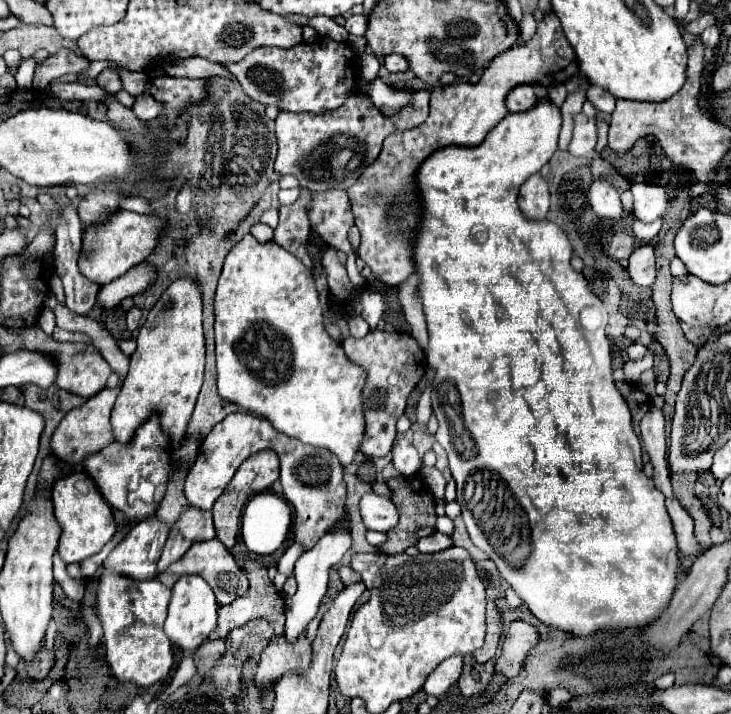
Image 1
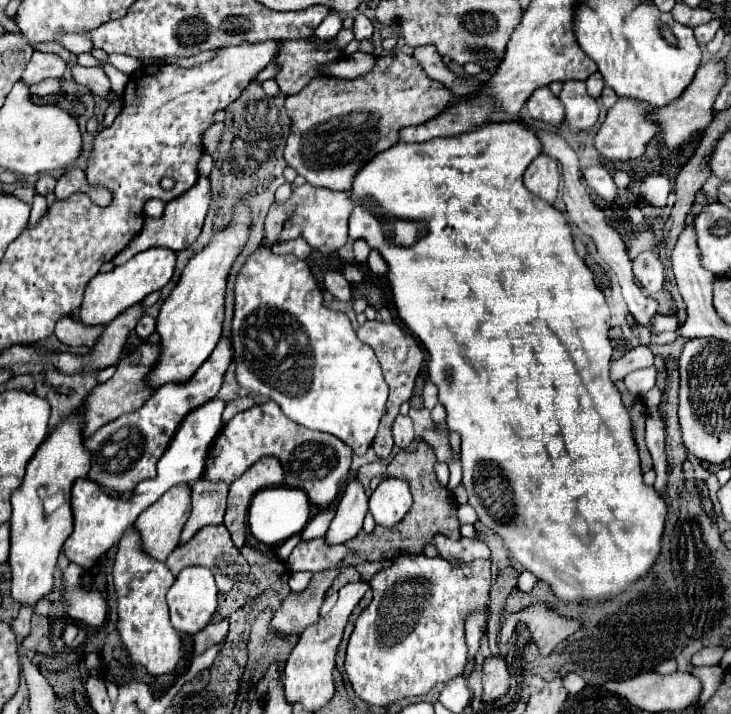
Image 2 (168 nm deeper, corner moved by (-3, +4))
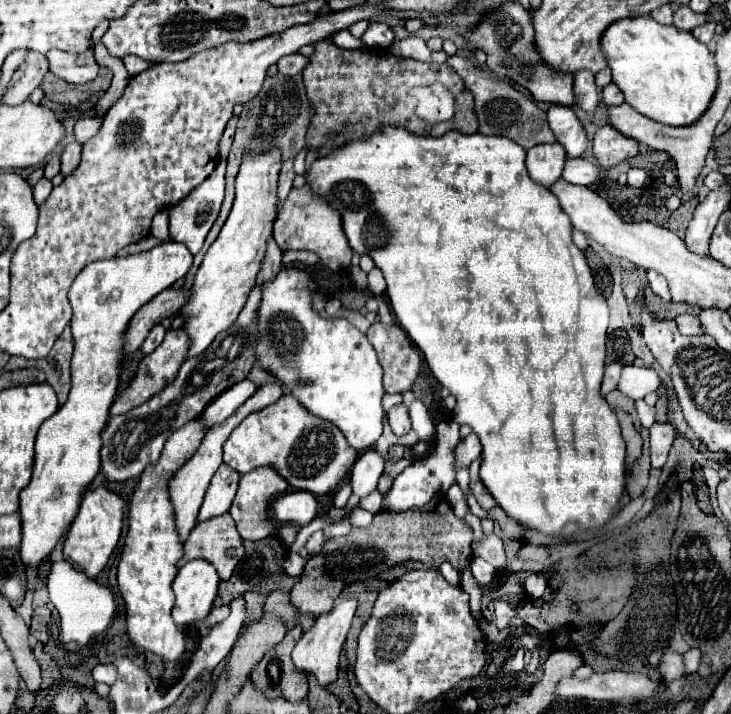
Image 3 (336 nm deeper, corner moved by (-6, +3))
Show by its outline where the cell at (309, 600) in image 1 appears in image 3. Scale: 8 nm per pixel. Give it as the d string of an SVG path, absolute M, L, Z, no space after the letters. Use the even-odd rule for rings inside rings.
M370 448L358 456L358 460L352 468L352 474L350 474L350 482L354 486L354 496L364 498L372 490L376 490L378 478L384 472L384 464L386 464L386 458L380 452L376 452L374 448Z

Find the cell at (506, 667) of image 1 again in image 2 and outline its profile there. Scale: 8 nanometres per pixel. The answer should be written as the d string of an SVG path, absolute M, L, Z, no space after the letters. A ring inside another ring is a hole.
M531 605L511 615L509 619L527 625L531 633L531 641L539 647L541 657L547 657L555 649L555 645L559 645L563 639L573 635L579 627L579 621L561 617L549 611L545 605Z

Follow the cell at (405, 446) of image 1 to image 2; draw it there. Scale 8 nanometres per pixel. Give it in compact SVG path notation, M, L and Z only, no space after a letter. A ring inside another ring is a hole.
M399 415L393 423L393 439L395 439L395 445L399 449L409 449L411 443L415 441L415 435L413 435L413 421L405 415Z

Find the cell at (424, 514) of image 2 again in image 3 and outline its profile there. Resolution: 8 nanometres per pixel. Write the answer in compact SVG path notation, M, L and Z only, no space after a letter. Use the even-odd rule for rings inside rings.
M436 496L434 502L424 508L414 508L402 514L378 512L370 526L352 528L350 534L328 540L322 552L308 560L302 580L290 592L292 606L300 612L320 616L334 606L334 600L346 586L376 578L380 572L408 560L424 562L426 566L440 566L442 562L450 562L456 570L462 570L462 562L470 562L472 558L470 542L472 528L466 524L466 520L460 520L452 512L450 504L442 496Z

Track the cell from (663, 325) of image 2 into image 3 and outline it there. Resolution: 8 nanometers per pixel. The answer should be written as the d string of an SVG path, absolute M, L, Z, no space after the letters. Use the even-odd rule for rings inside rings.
M682 314L682 316L676 318L676 324L678 324L678 330L680 330L682 334L686 334L686 336L700 336L700 334L704 334L698 316Z

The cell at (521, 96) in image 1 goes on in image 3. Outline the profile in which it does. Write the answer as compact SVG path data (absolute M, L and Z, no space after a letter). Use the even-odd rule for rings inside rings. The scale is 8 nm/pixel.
M552 106L548 122L556 140L566 148L568 158L578 158L588 148L588 136L574 110L568 106Z

